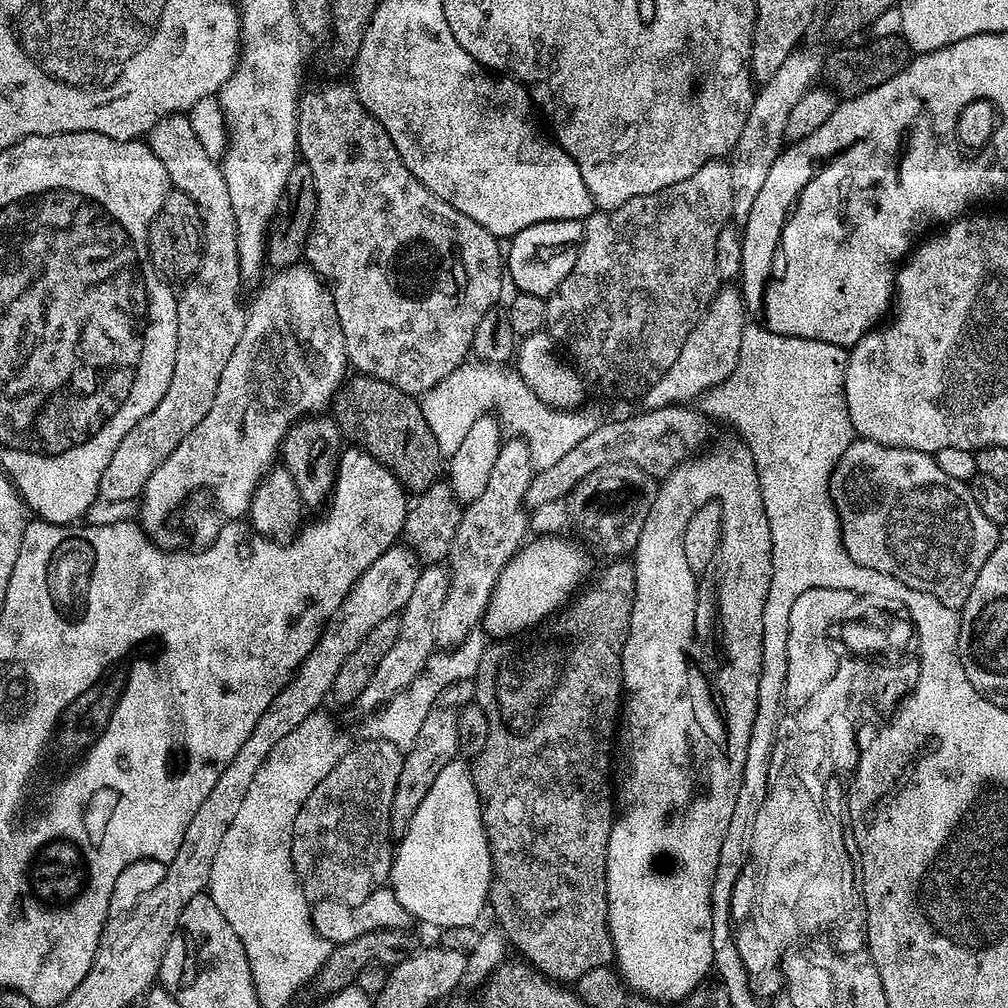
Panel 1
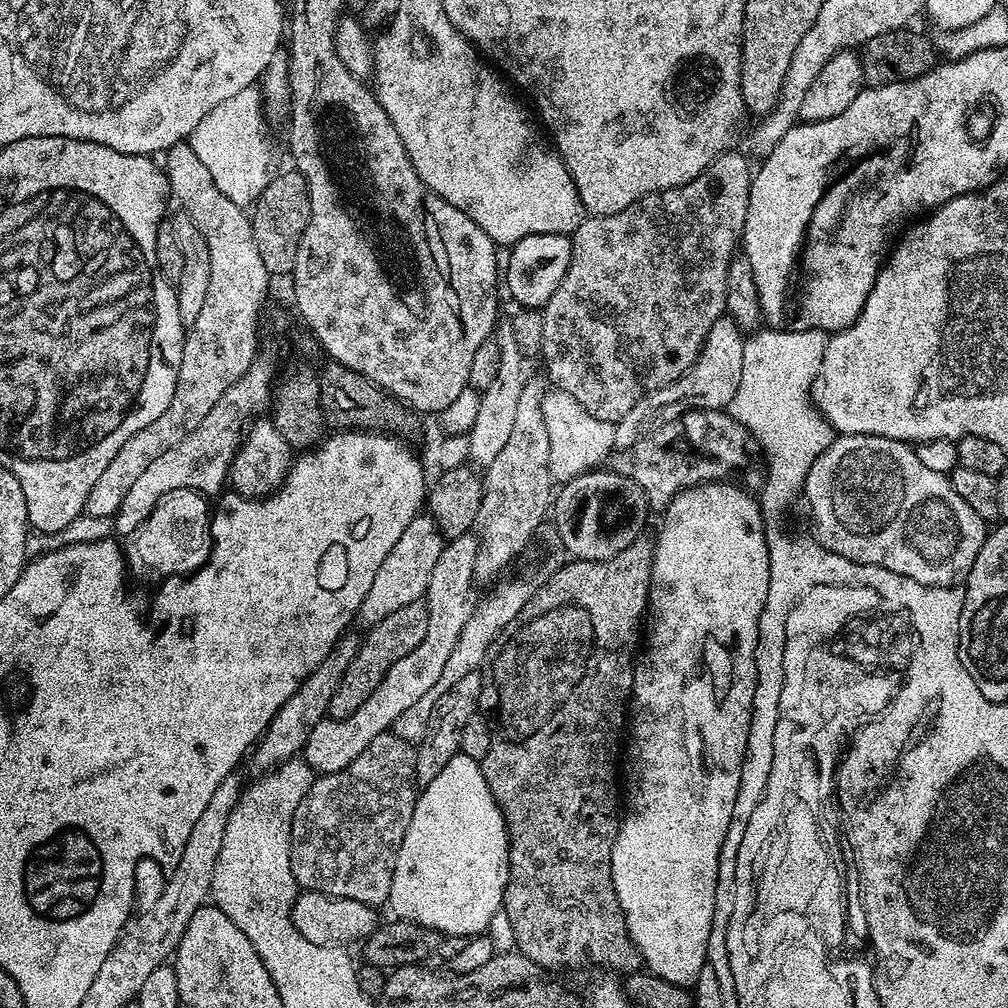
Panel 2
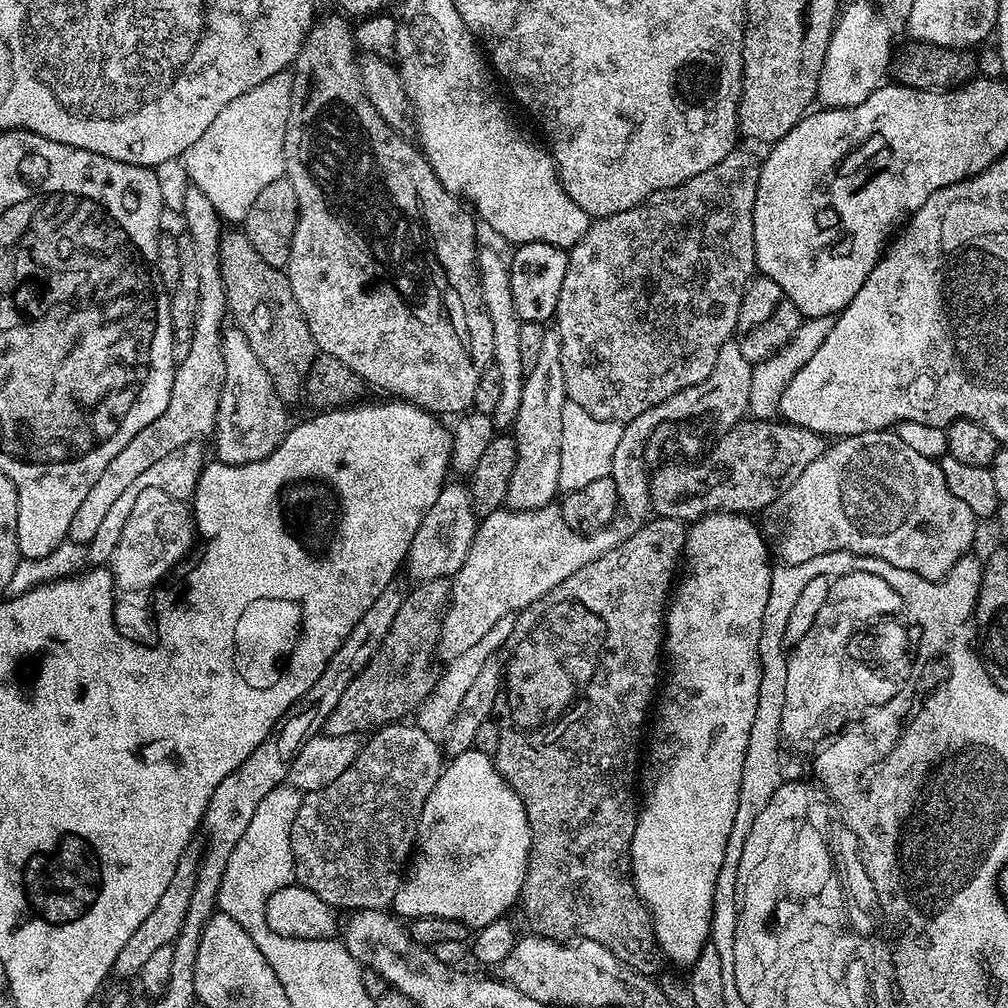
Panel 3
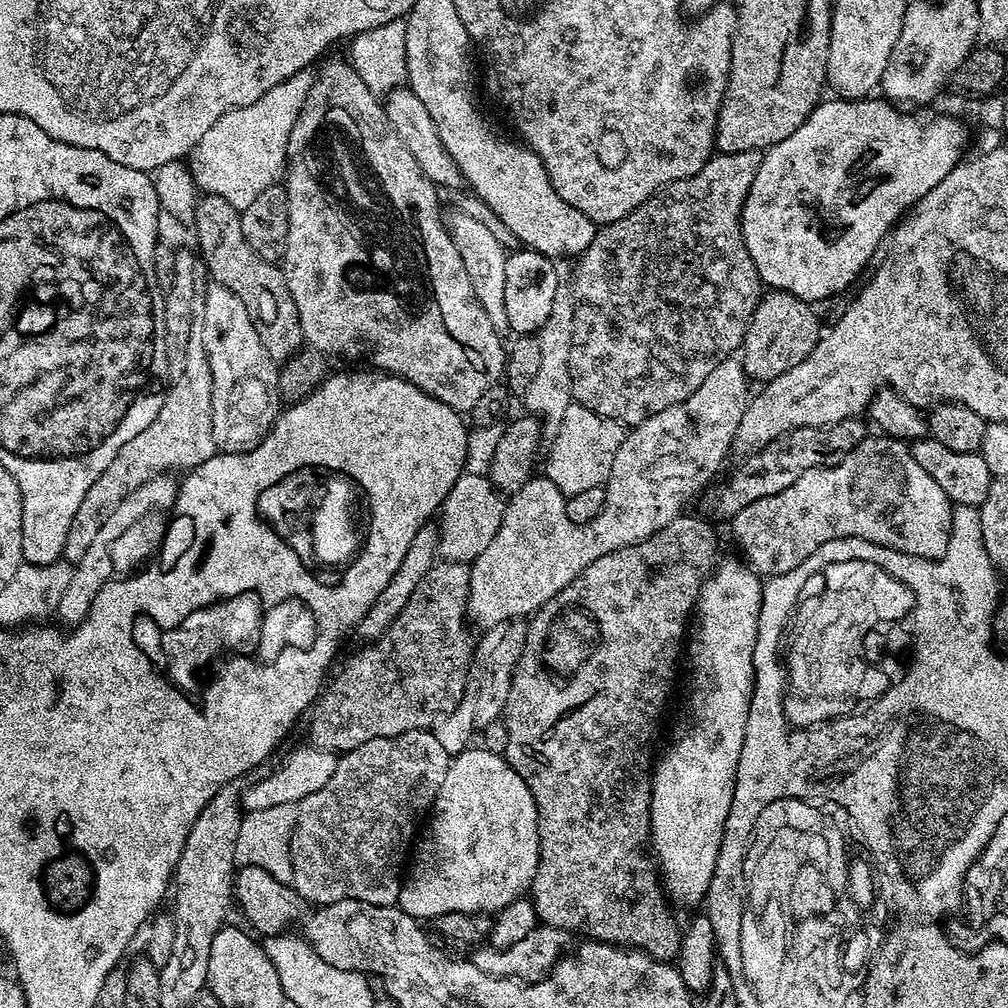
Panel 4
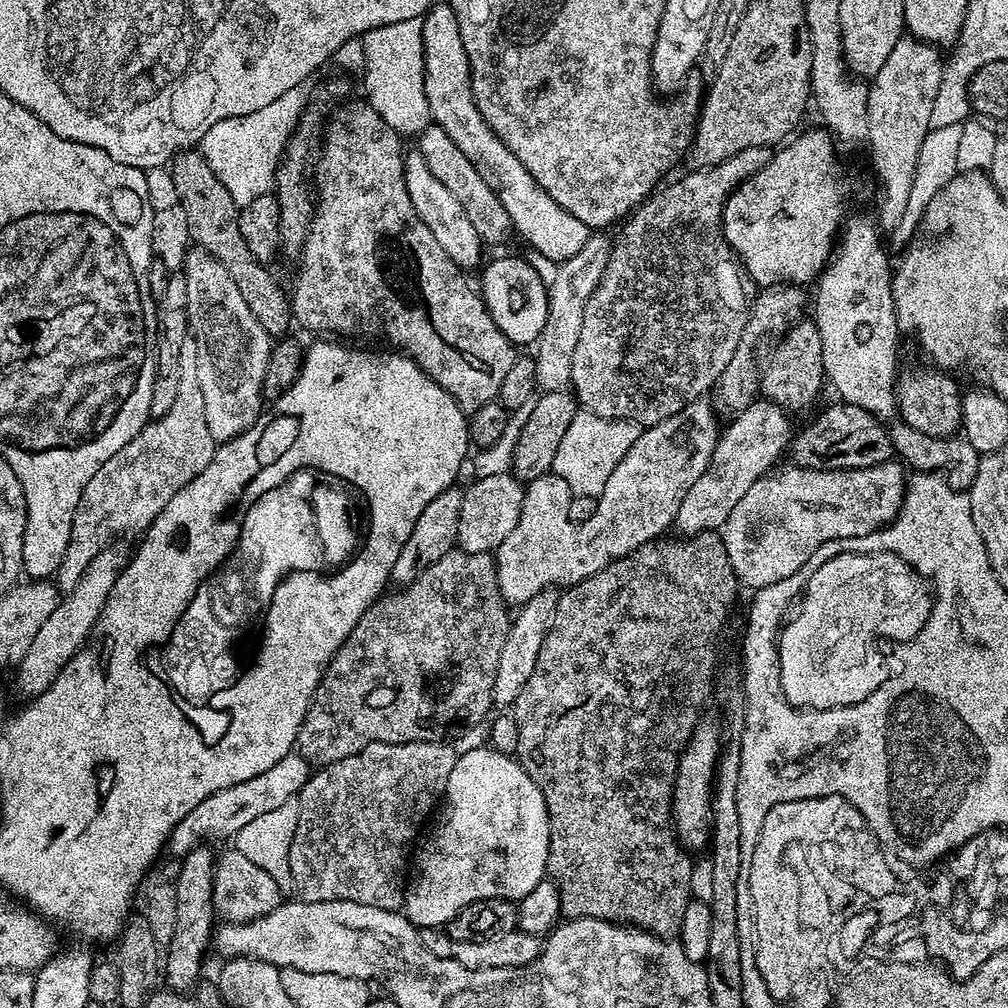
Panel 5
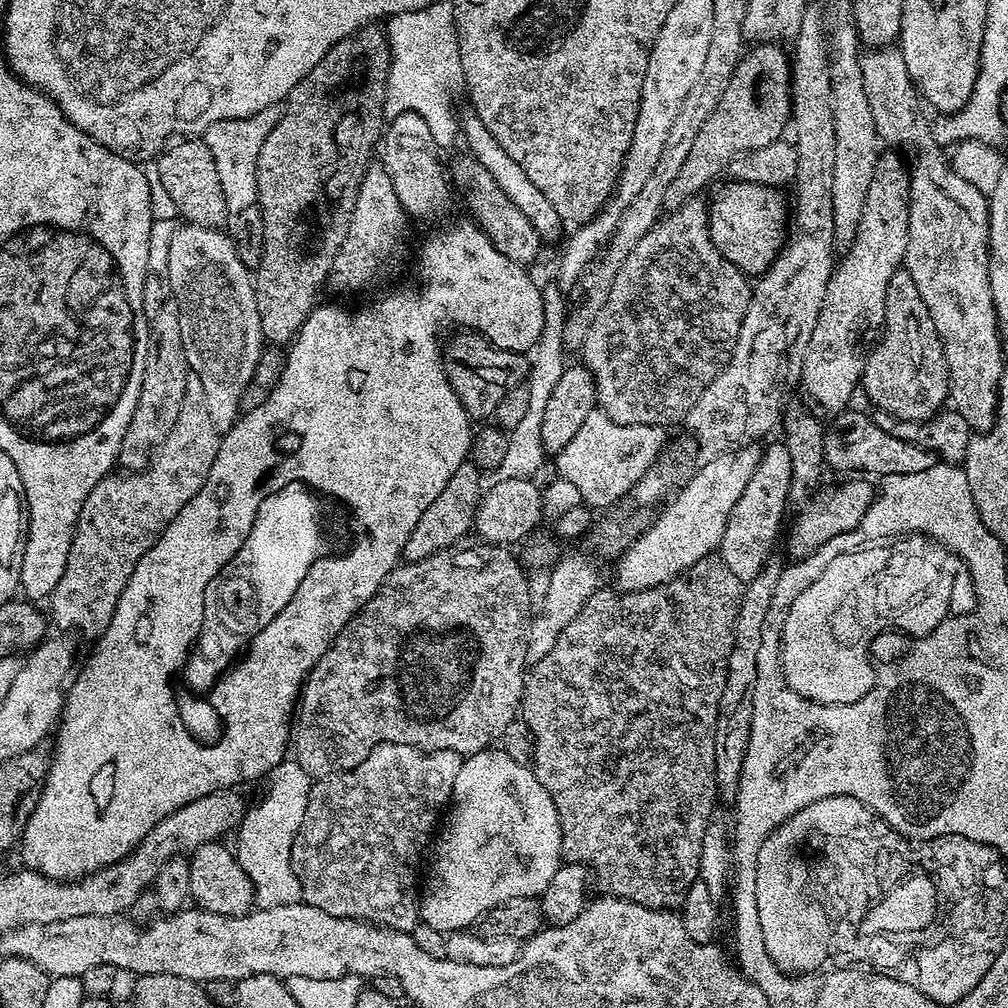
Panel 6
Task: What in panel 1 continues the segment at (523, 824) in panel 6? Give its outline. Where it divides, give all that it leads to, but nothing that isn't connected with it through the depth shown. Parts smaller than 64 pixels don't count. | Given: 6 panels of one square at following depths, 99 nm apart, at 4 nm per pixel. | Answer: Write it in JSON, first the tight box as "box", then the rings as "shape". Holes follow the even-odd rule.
{"box":[390,759,492,930],"shape":[[[463,759],[451,760],[442,766],[442,774],[434,778],[434,786],[422,798],[424,808],[424,878],[390,878],[394,898],[402,902],[413,921],[433,924],[436,930],[445,928],[471,928],[488,904],[488,891],[492,888],[492,851],[484,829],[484,813],[480,810],[480,795],[472,777],[471,767]]]}

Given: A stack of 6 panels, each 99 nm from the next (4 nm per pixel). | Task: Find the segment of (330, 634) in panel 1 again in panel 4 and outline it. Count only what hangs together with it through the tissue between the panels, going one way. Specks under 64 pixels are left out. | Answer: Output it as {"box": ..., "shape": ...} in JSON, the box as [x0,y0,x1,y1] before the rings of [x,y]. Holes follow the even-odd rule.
{"box":[438,472,505,565],"shape":[[[464,472],[450,486],[450,494],[446,494],[438,513],[438,527],[440,530],[439,555],[445,560],[453,560],[459,564],[471,565],[472,561],[490,546],[498,526],[504,517],[505,497],[492,485],[487,476]]]}

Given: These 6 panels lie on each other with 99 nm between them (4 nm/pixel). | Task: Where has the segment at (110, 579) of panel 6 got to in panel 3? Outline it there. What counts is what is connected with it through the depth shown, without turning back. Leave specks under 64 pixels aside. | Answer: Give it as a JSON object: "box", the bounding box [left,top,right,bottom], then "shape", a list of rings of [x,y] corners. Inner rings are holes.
{"box":[68,186,229,546],"shape":[[[189,186],[186,190],[185,204],[182,211],[184,224],[188,227],[188,236],[192,239],[192,252],[196,255],[196,268],[194,275],[200,281],[200,301],[198,302],[198,314],[194,326],[194,342],[190,346],[190,354],[186,354],[184,360],[175,365],[176,373],[170,390],[170,402],[166,402],[166,410],[146,426],[110,462],[98,482],[94,482],[94,490],[86,494],[85,500],[79,504],[74,513],[74,522],[70,522],[68,540],[76,544],[87,546],[94,538],[94,533],[102,523],[102,518],[109,512],[110,505],[116,501],[138,478],[138,474],[144,473],[149,466],[154,466],[161,458],[166,458],[170,450],[178,450],[178,446],[199,441],[213,431],[216,427],[216,415],[218,414],[219,396],[224,386],[224,345],[222,337],[226,332],[224,315],[229,315],[228,298],[224,293],[224,282],[220,273],[220,238],[222,235],[222,219],[216,207],[210,202],[210,198],[202,190]]]}

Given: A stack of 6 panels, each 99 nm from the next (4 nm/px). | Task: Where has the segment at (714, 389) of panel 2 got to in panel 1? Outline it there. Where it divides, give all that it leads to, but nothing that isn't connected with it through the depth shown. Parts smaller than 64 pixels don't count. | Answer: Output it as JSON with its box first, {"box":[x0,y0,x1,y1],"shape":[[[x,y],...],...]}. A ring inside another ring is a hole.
{"box":[642,286,746,409],"shape":[[[724,286],[717,291],[709,308],[712,312],[707,309],[704,315],[712,316],[712,328],[708,328],[708,320],[702,317],[694,326],[694,330],[690,330],[686,346],[682,346],[674,366],[670,366],[668,373],[643,393],[642,401],[644,400],[645,409],[665,408],[667,404],[687,405],[703,396],[714,385],[722,384],[726,378],[730,378],[734,366],[738,366],[740,357],[732,356],[732,348],[742,350],[742,334],[746,327],[744,298],[735,287]],[[732,312],[736,312],[736,332],[732,332],[732,328],[724,328],[724,324],[732,320]],[[700,332],[704,332],[704,336],[700,336]],[[716,344],[728,344],[728,356],[716,356]]]}

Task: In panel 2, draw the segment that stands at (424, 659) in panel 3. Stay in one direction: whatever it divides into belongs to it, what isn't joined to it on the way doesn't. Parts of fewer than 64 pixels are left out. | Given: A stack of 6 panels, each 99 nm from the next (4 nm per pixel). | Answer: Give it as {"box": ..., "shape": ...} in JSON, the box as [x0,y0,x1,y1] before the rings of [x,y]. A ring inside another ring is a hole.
{"box":[328,599,428,720],"shape":[[[423,599],[410,602],[408,606],[395,610],[394,614],[371,625],[367,629],[368,637],[363,637],[354,662],[350,662],[350,666],[330,702],[328,716],[333,720],[350,718],[350,714],[354,714],[370,698],[370,694],[374,694],[374,690],[378,690],[380,683],[393,666],[402,658],[406,658],[406,654],[413,652],[422,642],[422,638],[426,638],[427,625],[428,606]]]}

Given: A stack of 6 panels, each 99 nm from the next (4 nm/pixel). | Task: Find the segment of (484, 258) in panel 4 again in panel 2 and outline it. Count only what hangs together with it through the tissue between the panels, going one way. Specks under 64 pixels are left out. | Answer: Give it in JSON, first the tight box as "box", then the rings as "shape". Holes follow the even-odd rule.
{"box":[466,323,526,466],"shape":[[[501,323],[495,329],[494,338],[501,348],[501,366],[494,382],[490,383],[488,389],[479,393],[478,414],[474,418],[474,426],[466,434],[468,455],[471,463],[476,466],[487,466],[490,462],[494,462],[494,458],[498,458],[498,453],[506,446],[510,438],[510,430],[514,427],[514,418],[518,415],[518,406],[526,383],[526,377],[524,377],[526,358],[518,350],[511,323]]]}

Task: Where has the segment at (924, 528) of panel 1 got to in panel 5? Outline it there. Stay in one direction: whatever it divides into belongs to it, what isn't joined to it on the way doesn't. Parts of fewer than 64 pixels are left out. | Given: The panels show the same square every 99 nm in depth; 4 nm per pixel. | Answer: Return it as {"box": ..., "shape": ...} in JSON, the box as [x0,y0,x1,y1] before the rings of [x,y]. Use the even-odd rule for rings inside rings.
{"box":[722,459,906,590],"shape":[[[895,459],[869,468],[829,472],[787,467],[756,480],[738,506],[730,510],[722,529],[730,566],[748,590],[770,586],[794,574],[826,542],[858,538],[884,527],[904,507],[906,468]]]}

